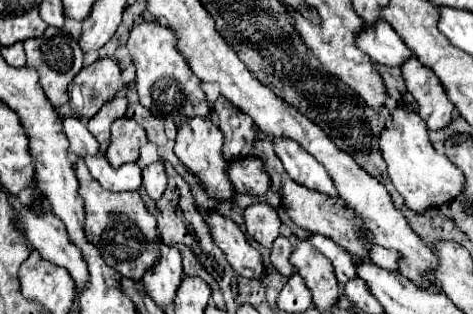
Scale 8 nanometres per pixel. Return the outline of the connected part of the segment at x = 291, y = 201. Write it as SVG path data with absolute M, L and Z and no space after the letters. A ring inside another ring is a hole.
M255 139L253 147L259 153L257 157L263 161L263 169L271 179L271 187L277 187L277 191L283 199L281 205L283 205L285 213L293 219L295 225L299 225L301 229L307 229L311 233L321 233L321 235L333 239L343 249L347 249L351 255L357 255L359 259L367 259L365 253L361 253L361 245L357 245L357 235L353 233L353 225L357 225L361 229L361 221L357 221L357 217L353 217L353 213L349 213L349 209L345 209L345 205L341 205L341 199L331 199L327 195L319 195L317 191L305 189L303 185L297 185L293 179L289 179L285 169L281 169L281 161L273 149L273 141Z

